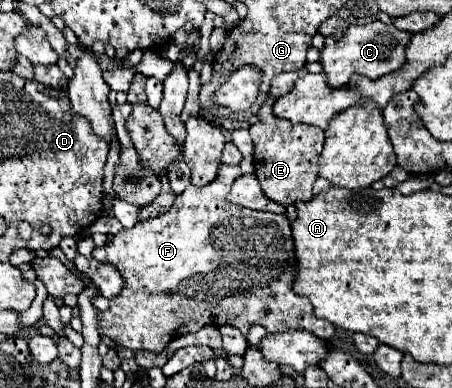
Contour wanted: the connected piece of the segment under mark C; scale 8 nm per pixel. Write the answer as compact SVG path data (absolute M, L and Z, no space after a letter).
M374 21L370 25L350 25L350 29L346 29L346 35L340 39L326 37L326 45L320 51L320 61L324 65L324 73L328 75L328 85L344 87L354 73L378 79L386 73L398 71L402 65L406 65L406 45L410 43L410 37L412 33L396 29L382 21Z

